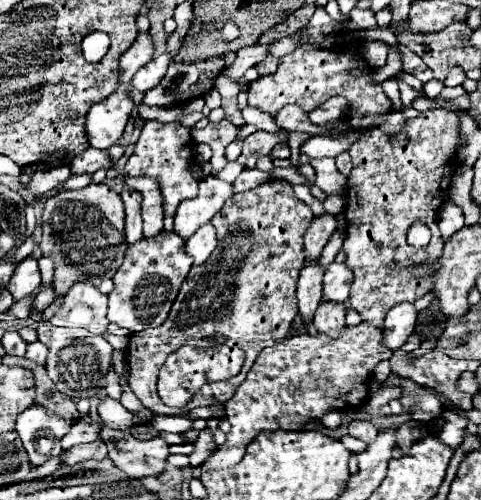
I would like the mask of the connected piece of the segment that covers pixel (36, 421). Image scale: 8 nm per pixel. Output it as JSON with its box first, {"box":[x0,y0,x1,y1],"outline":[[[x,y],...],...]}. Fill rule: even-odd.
{"box":[16,405,70,465],"outline":[[[32,405],[26,411],[22,411],[16,419],[16,431],[24,443],[24,449],[30,457],[30,465],[40,465],[48,459],[48,455],[40,455],[36,451],[36,441],[42,437],[50,439],[62,439],[70,429],[70,423],[64,423],[64,419],[56,417],[42,405]]]}

